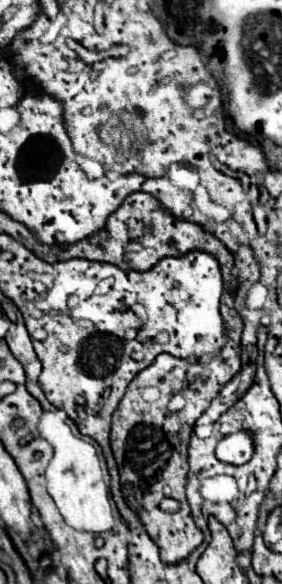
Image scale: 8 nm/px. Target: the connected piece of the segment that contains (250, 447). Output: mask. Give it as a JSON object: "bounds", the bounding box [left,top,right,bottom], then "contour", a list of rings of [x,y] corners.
{"bounds":[216,432,254,464],"contour":[[[248,432],[224,436],[216,446],[216,458],[224,464],[246,464],[254,454],[254,438]]]}

